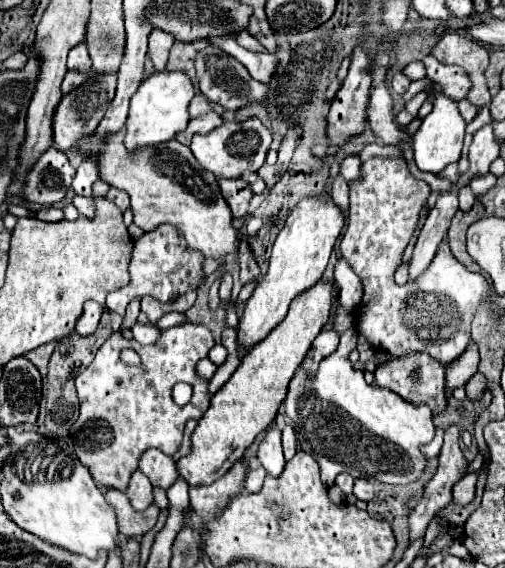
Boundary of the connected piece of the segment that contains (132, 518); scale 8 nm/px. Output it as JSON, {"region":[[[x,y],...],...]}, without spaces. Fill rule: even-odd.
{"region":[[[109,489],[109,491],[105,493],[105,499],[107,499],[107,503],[115,509],[117,523],[119,523],[119,533],[121,533],[125,539],[141,537],[143,533],[147,533],[149,529],[155,527],[157,517],[159,517],[157,505],[151,505],[151,507],[145,509],[145,511],[135,511],[135,509],[131,507],[127,495],[125,495],[123,491],[115,491],[115,489]]]}

